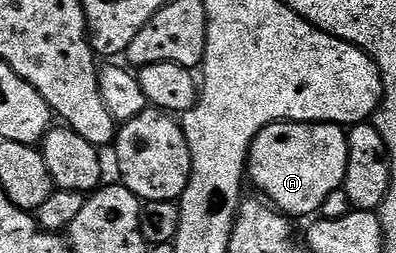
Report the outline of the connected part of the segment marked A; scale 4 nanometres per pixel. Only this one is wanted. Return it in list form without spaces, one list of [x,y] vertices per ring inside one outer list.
[[[271,123],[254,137],[246,175],[259,194],[281,215],[315,216],[330,193],[341,190],[346,177],[348,137],[338,123]]]

